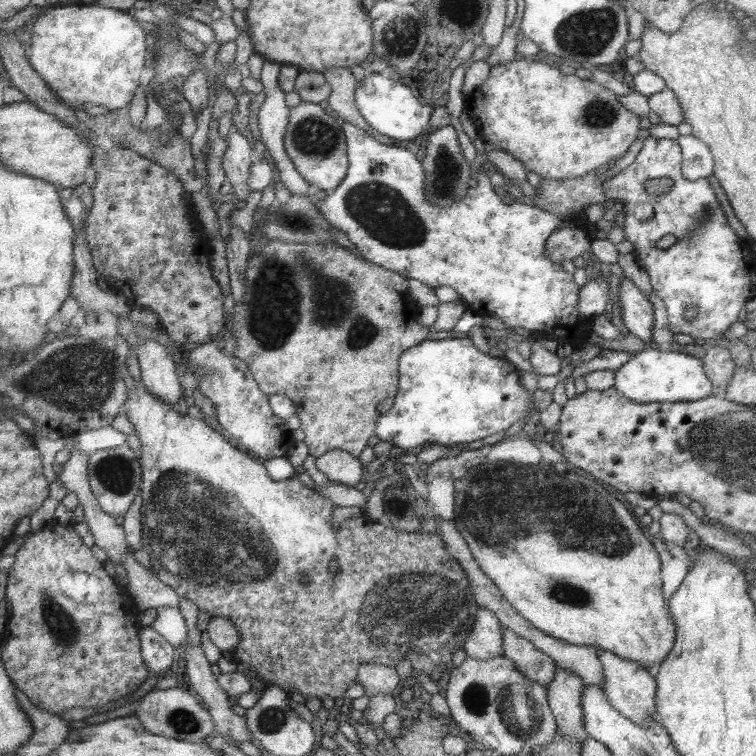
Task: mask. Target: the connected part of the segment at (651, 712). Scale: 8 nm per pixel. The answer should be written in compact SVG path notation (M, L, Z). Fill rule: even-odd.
M596 649L604 671L604 682L600 689L607 696L608 702L620 712L624 718L633 723L643 723L647 717L654 719L656 710L656 679L638 662L625 660L611 651Z

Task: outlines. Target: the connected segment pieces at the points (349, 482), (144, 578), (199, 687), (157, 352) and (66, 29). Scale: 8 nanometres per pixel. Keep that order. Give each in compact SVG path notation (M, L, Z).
M333 449L316 457L315 466L331 483L353 487L365 475L365 469L354 455L345 450Z
M126 550L122 560L122 566L127 572L129 584L125 589L129 593L130 600L137 606L137 610L147 610L147 608L169 608L177 607L179 596L175 591L161 582L152 571L141 566L132 557L131 550Z
M193 647L192 649L185 650L186 660L186 672L182 681L186 683L185 687L189 689L193 694L197 694L201 697L202 703L207 705L207 712L211 716L213 724L213 732L209 734L210 737L221 736L232 744L238 744L239 742L249 741L250 734L247 731L246 721L243 717L237 716L231 710L232 704L228 701L228 696L221 690L219 684L216 682L216 677L211 673L209 669L210 664L204 657L202 647Z
M153 339L135 346L136 358L140 370L140 384L144 389L156 395L161 402L175 408L182 390L175 374L175 364L159 342Z
M66 4L59 8L52 8L36 16L35 22L30 25L25 32L25 44L29 50L29 57L32 67L37 70L37 74L47 83L47 87L51 89L66 105L75 110L85 103L101 107L103 110L113 111L127 106L135 88L139 86L139 74L141 74L141 66L145 64L145 56L147 56L147 48L145 48L145 32L141 28L137 28L137 24L131 20L131 16L127 16L127 12L119 12L119 10L111 7L93 7L92 4Z

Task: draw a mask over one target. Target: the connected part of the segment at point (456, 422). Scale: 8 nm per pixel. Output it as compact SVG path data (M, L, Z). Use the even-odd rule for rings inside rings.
M469 337L467 338L452 338L442 340L428 340L421 342L412 348L404 351L400 359L400 388L397 389L396 396L393 396L392 406L383 414L379 414L373 434L383 442L392 442L395 452L407 452L415 446L425 446L429 443L439 444L443 446L451 446L462 442L473 442L473 440L481 440L487 436L497 434L500 436L503 431L507 430L509 426L513 426L516 422L525 423L530 417L534 418L533 409L529 408L530 395L527 389L519 384L517 378L517 370L503 359L499 354L494 358L485 356L481 352L477 352L477 348L471 344Z

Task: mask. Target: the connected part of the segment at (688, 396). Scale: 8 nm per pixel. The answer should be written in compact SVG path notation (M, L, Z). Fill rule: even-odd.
M646 346L627 362L614 370L615 390L633 402L691 402L707 397L711 392L710 380L701 359L681 354L674 348Z

